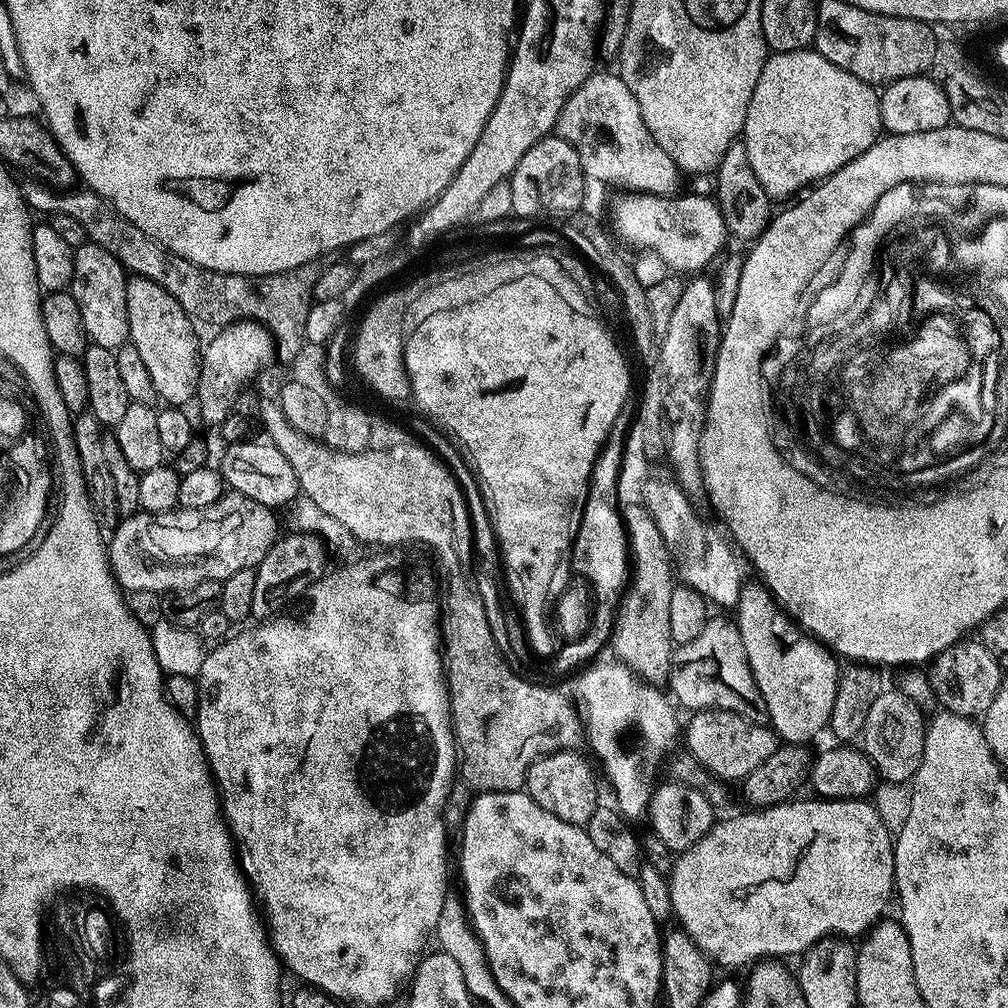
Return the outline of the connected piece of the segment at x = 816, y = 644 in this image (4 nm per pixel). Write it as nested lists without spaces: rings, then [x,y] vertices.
[[[745,583],[740,590],[740,599],[736,604],[737,616],[734,616],[736,628],[742,634],[742,646],[746,646],[746,658],[750,662],[750,670],[754,674],[754,682],[758,686],[758,690],[762,694],[762,698],[766,698],[766,710],[768,711],[768,724],[773,732],[781,741],[789,744],[807,745],[807,740],[812,740],[820,731],[828,728],[828,719],[834,710],[834,694],[836,693],[836,681],[838,679],[838,663],[837,657],[832,655],[819,641],[813,640],[811,637],[805,636],[783,613],[778,604],[772,599],[771,593],[761,583],[756,584]]]

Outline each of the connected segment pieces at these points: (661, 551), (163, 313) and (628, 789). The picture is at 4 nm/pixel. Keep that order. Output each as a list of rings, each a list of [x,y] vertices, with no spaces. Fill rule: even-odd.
[[[623,504],[620,507],[620,515],[624,517],[624,531],[628,533],[630,583],[627,585],[616,614],[614,634],[617,639],[626,638],[629,643],[629,654],[640,667],[648,671],[647,677],[651,681],[660,682],[665,679],[674,651],[670,634],[670,594],[674,587],[674,563],[666,550],[666,544],[662,542],[662,534],[658,534],[658,526],[648,513],[648,507],[645,504],[639,508],[636,508],[636,504]]]
[[[135,274],[128,277],[126,314],[128,339],[146,365],[157,397],[168,406],[187,405],[187,400],[191,401],[196,395],[202,353],[202,344],[196,341],[196,332],[192,329],[193,317],[184,312],[179,302],[161,284]]]
[[[604,659],[589,663],[575,677],[574,704],[582,721],[582,732],[588,735],[591,755],[600,759],[612,783],[615,807],[625,820],[637,822],[649,815],[652,793],[658,787],[656,771],[676,739],[679,736],[681,739],[682,720],[680,724],[676,717],[677,705],[667,695],[664,697],[655,683],[643,684],[622,661]]]

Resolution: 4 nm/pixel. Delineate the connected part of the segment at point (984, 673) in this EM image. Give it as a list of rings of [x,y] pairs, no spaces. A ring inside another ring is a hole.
[[[982,642],[968,643],[958,643],[937,657],[931,665],[933,668],[932,672],[930,671],[930,679],[937,701],[947,711],[973,717],[976,712],[987,713],[990,702],[994,702],[994,694],[998,694],[1000,689],[1002,669],[986,645]]]

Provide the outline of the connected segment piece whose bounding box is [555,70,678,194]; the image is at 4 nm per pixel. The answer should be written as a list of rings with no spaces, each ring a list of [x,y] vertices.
[[[593,71],[586,82],[570,94],[566,106],[562,106],[555,131],[578,150],[585,177],[589,181],[596,180],[592,182],[597,185],[613,184],[616,188],[628,188],[624,190],[632,194],[660,194],[663,188],[676,184],[676,164],[666,150],[654,142],[650,130],[646,130],[638,98],[630,94],[630,86],[626,86],[615,71]]]

